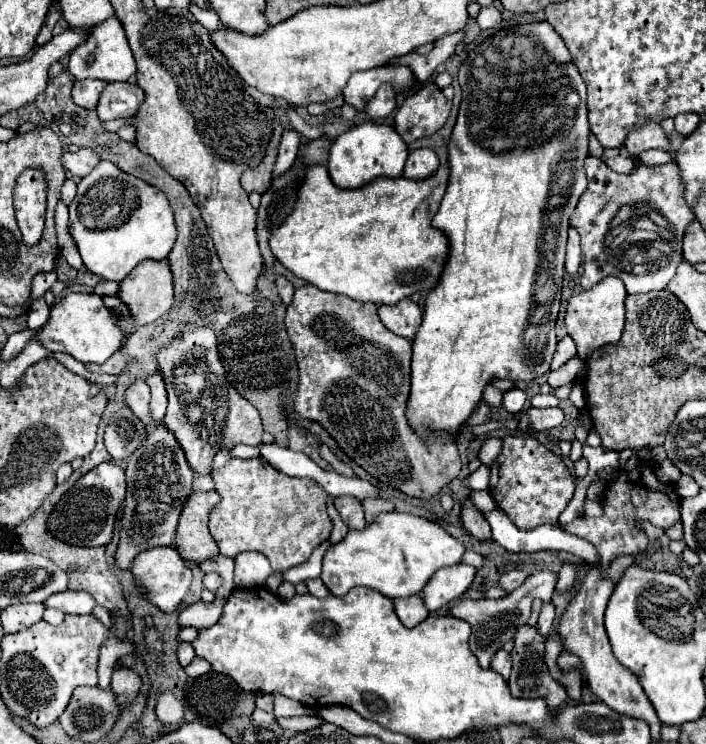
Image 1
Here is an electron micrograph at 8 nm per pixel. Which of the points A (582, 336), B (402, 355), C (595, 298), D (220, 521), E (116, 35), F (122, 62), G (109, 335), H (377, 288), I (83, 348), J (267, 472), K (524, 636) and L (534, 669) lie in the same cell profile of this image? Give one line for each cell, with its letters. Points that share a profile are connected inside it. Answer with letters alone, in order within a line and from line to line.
A C
B
D J
E F
G I
H
K L

